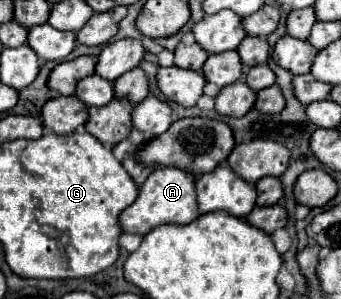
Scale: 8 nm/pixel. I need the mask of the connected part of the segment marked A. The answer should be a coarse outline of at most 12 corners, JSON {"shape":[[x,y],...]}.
{"shape":[[154,168],[132,206],[124,234],[196,220],[194,178]]}

